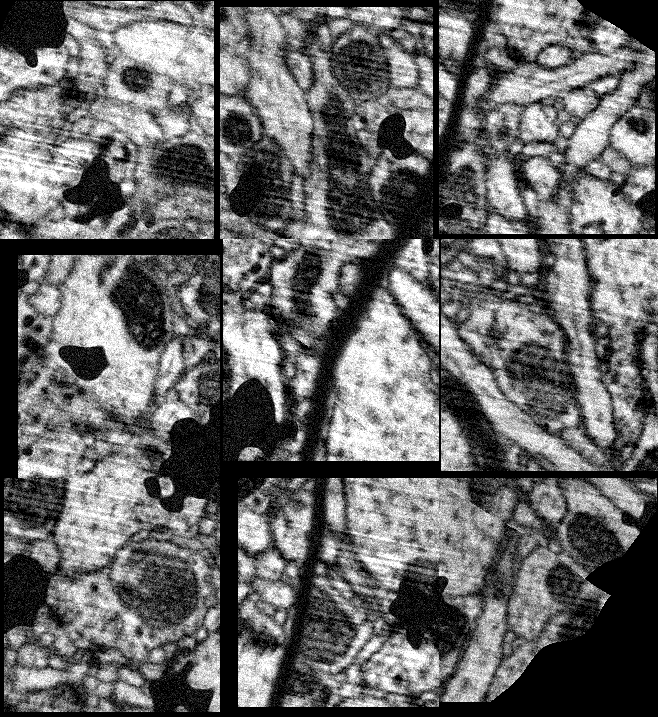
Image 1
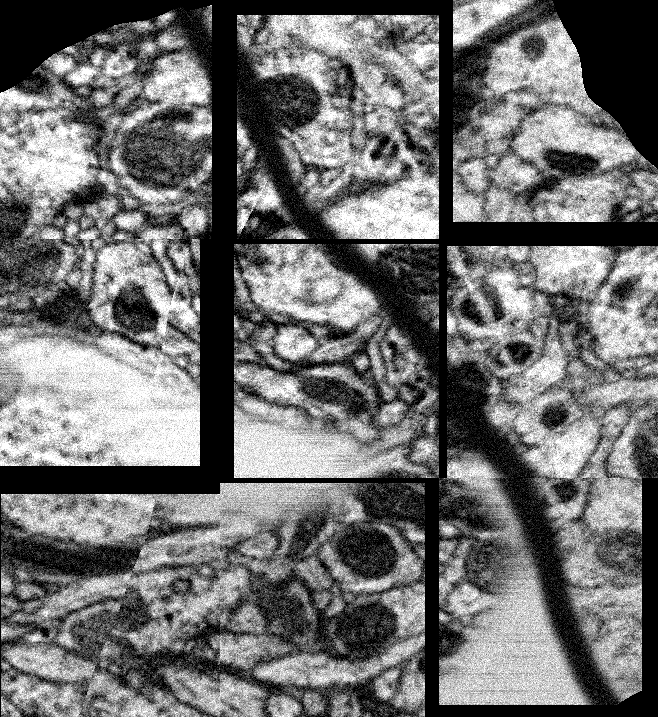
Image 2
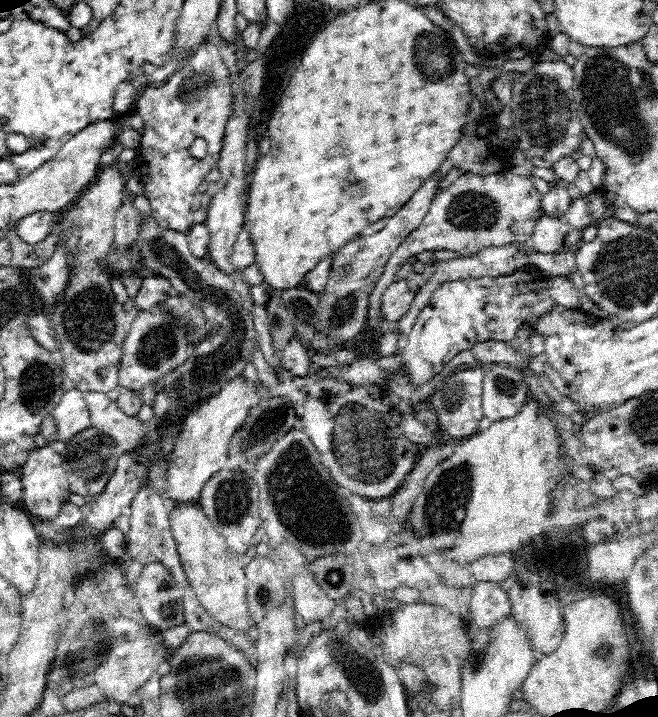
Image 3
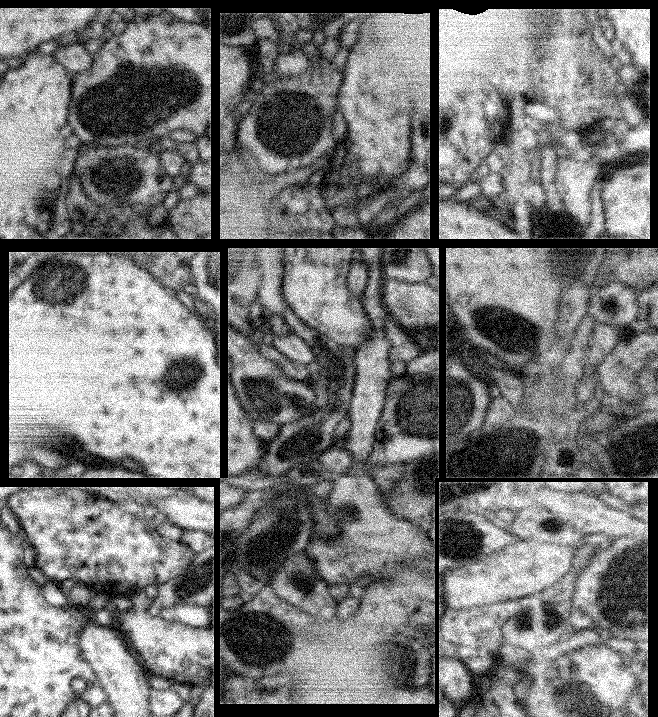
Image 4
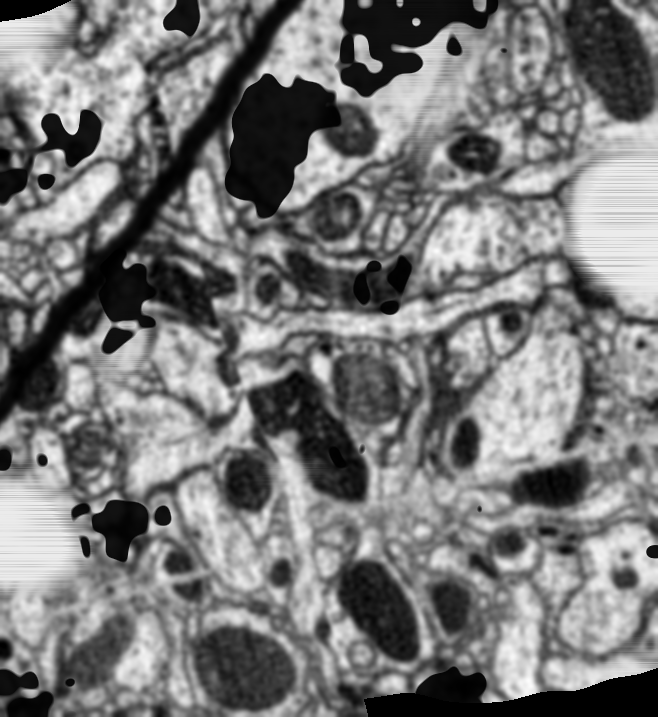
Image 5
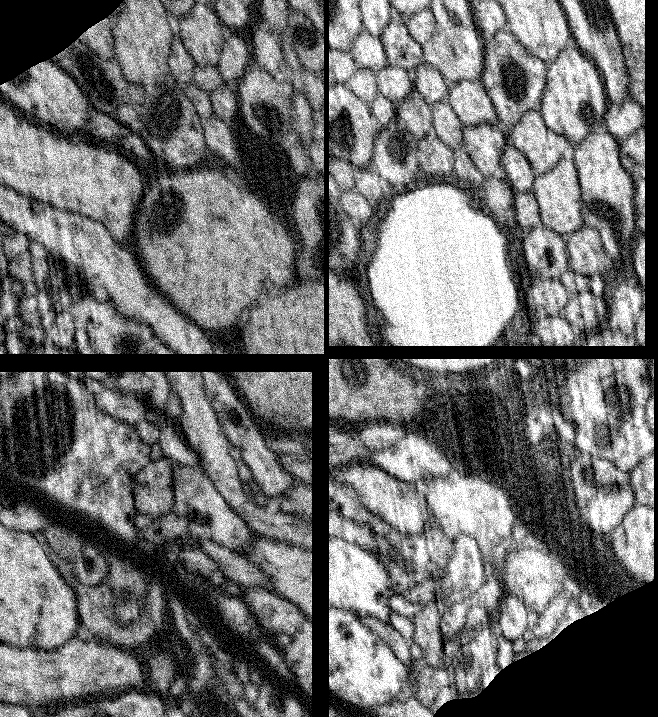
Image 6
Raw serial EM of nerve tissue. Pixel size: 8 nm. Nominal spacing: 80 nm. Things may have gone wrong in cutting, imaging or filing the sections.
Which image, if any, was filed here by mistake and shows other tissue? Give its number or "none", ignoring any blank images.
6

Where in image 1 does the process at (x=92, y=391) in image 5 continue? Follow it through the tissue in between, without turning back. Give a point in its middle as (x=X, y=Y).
(x=402, y=69)

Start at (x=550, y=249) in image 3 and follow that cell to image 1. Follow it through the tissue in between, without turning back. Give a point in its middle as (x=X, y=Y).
(x=250, y=532)

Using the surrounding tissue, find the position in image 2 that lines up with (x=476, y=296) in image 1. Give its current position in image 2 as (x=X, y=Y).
(x=213, y=597)

